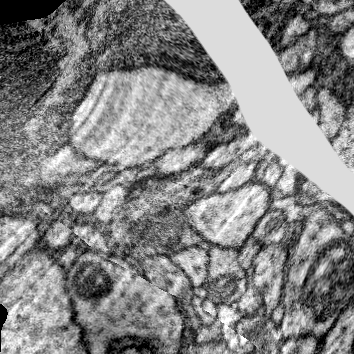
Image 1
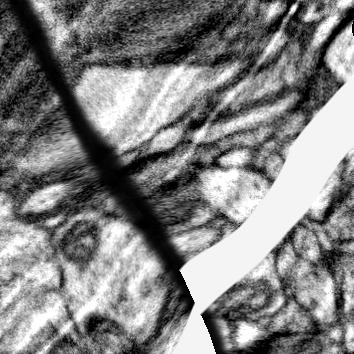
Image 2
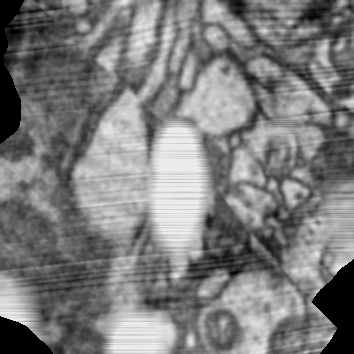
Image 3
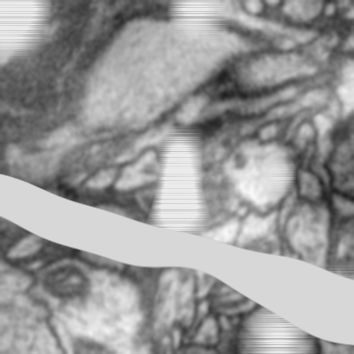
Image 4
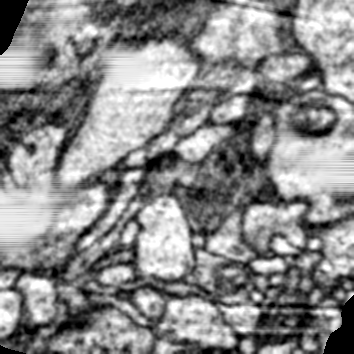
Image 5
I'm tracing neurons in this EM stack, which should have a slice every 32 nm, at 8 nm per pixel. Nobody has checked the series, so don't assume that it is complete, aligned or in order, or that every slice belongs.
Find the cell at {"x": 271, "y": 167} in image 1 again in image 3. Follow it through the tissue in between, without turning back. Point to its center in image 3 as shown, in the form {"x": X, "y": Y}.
{"x": 214, "y": 35}

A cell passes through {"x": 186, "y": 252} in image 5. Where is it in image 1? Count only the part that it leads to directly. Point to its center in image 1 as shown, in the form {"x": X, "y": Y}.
{"x": 228, "y": 220}

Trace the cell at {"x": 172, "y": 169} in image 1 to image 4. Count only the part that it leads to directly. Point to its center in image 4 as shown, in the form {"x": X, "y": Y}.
{"x": 195, "y": 112}

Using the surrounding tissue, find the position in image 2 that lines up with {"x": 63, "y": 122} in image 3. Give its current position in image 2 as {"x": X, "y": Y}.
{"x": 120, "y": 33}

